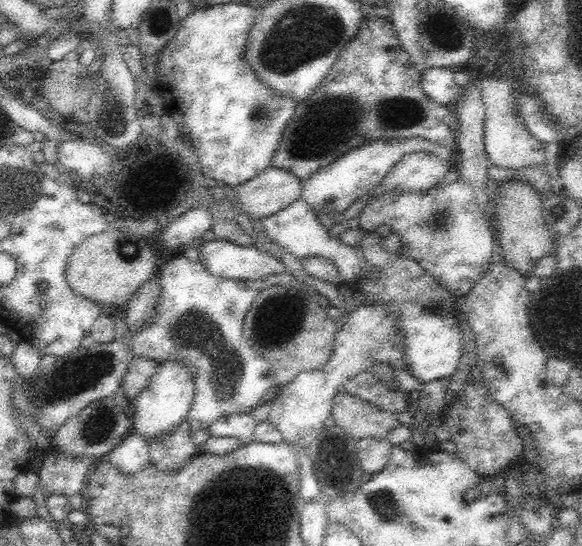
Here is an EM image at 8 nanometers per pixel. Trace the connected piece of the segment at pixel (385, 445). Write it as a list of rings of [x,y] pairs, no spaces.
[[[366,437],[355,441],[356,454],[362,470],[371,475],[382,470],[388,462],[392,447],[392,443],[386,437]]]

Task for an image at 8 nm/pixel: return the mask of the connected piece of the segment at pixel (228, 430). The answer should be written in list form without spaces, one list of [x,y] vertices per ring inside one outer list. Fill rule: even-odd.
[[[251,413],[232,414],[228,417],[222,417],[208,426],[209,436],[222,438],[236,438],[242,445],[250,444],[254,441],[254,430],[257,422]]]

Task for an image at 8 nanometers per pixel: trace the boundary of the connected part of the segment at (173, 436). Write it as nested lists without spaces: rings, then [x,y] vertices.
[[[184,420],[174,430],[166,432],[164,438],[156,438],[149,443],[149,457],[156,470],[176,472],[200,453],[200,446],[194,443],[191,434]]]

